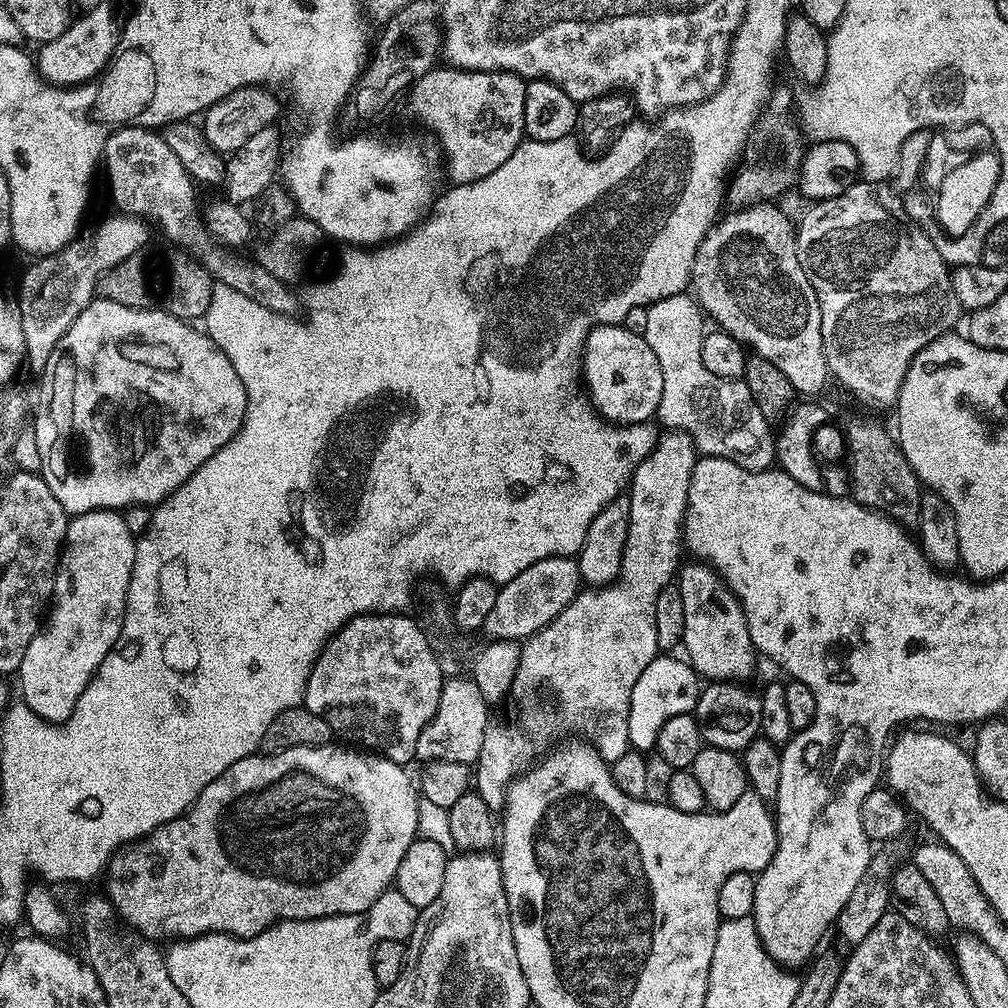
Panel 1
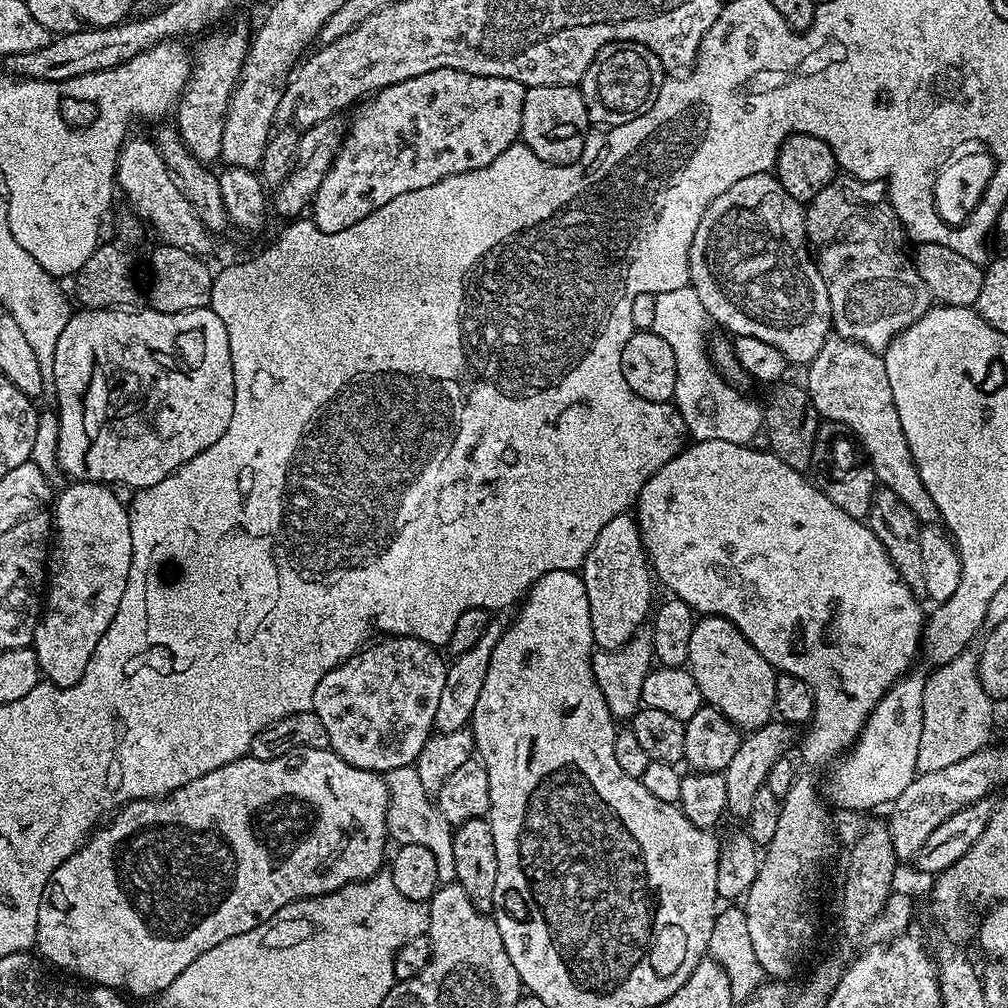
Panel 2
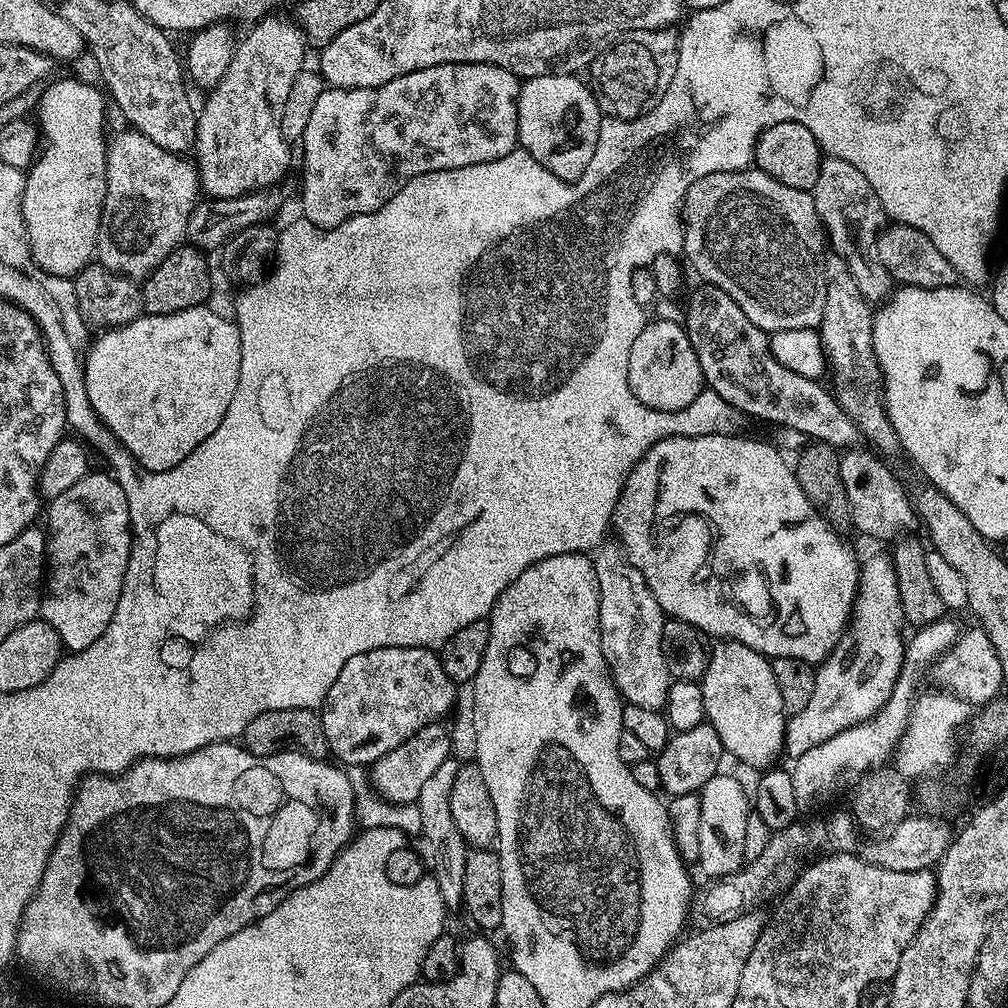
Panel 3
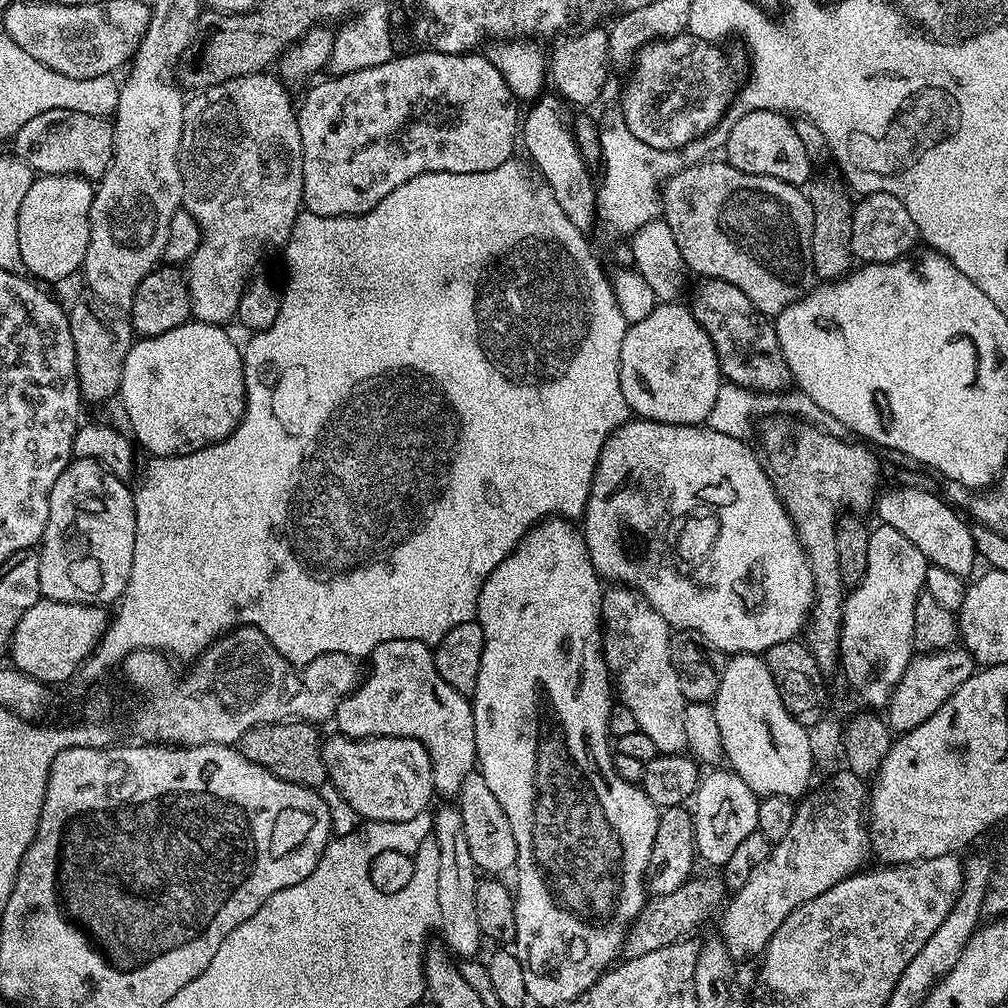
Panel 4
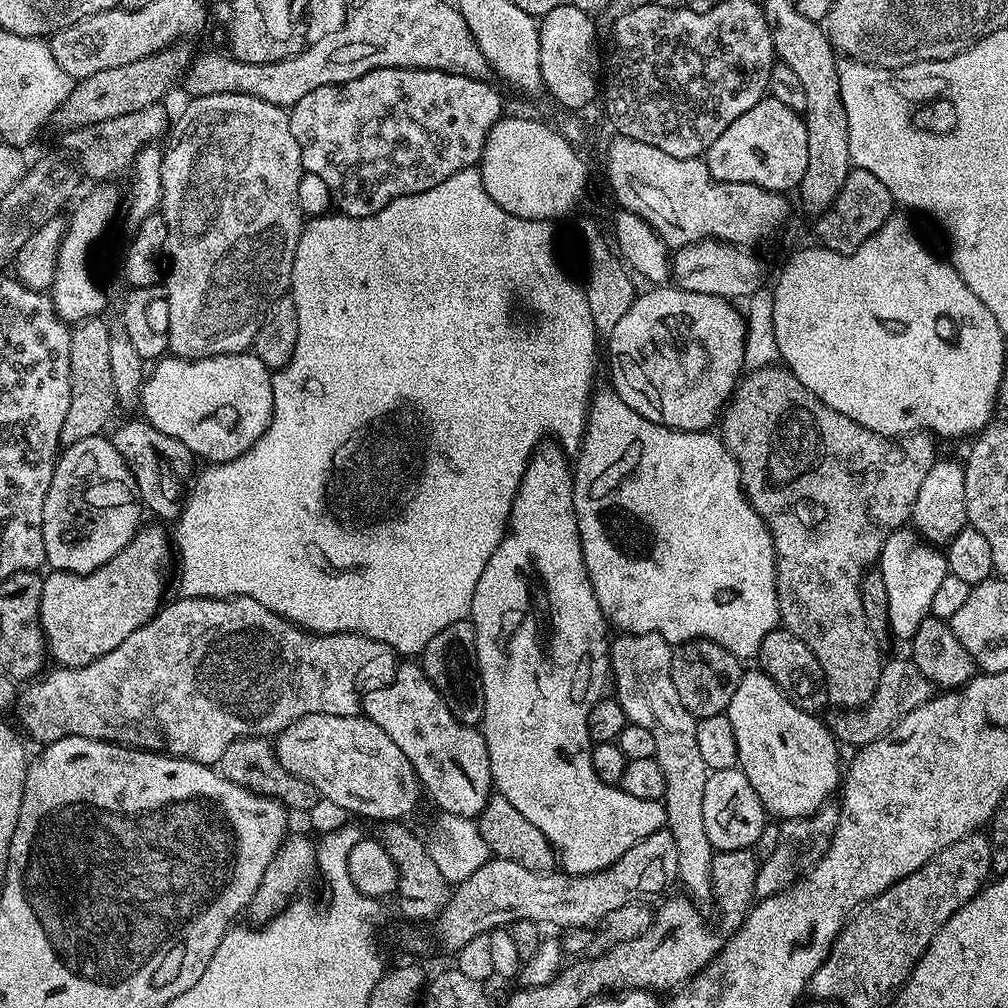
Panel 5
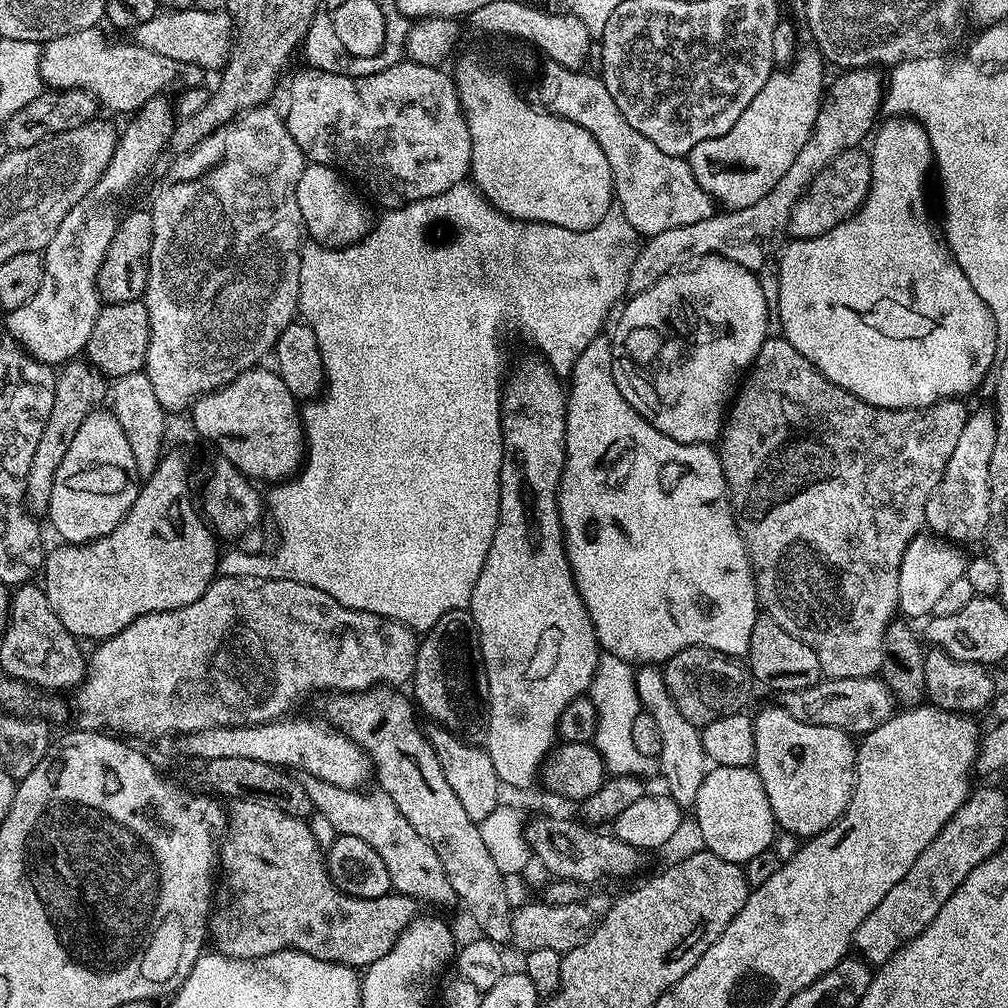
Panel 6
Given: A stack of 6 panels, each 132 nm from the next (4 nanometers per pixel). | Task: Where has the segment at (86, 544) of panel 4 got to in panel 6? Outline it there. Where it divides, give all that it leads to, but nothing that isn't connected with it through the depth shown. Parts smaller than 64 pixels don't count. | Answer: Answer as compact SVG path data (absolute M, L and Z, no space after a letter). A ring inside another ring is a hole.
M111 410L91 412L86 422L78 426L78 434L74 434L74 442L70 442L58 474L54 474L46 519L63 543L89 544L110 534L126 518L141 487L142 478L136 469L130 442L126 442L126 434L118 426L118 418L114 418Z

